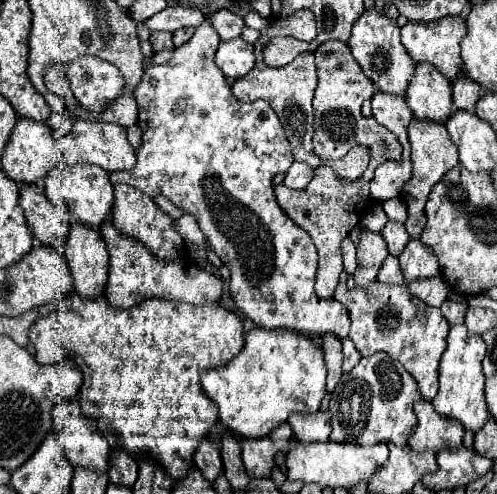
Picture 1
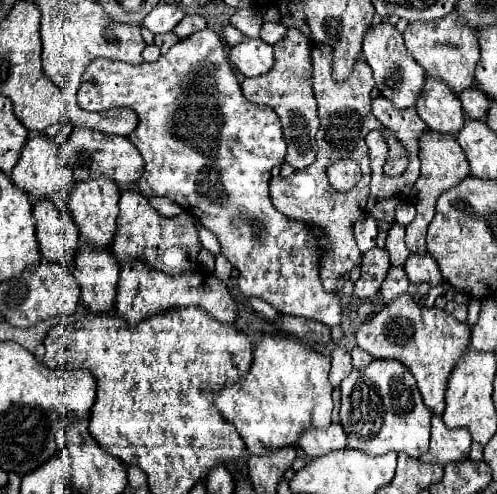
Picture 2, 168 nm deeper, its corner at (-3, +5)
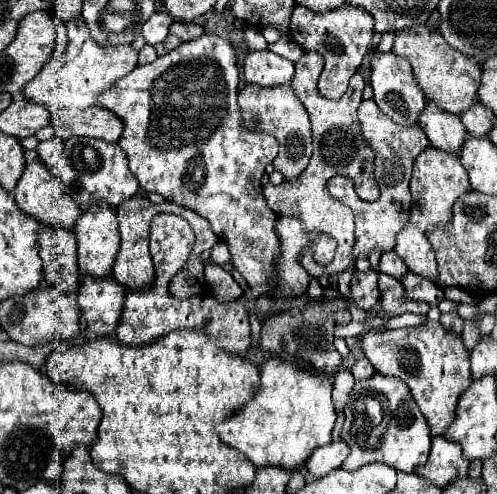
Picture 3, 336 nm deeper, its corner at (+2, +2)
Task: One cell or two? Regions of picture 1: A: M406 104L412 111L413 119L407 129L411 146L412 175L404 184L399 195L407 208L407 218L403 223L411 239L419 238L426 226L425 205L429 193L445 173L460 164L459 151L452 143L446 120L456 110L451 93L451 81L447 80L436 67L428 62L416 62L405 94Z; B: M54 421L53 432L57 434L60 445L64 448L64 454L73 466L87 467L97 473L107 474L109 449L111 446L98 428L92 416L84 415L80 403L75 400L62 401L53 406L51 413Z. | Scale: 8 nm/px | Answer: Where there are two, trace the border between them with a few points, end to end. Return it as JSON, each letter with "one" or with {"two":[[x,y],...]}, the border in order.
{"A":{"two":[[413,117],[428,118],[444,123]]},"B":"one"}

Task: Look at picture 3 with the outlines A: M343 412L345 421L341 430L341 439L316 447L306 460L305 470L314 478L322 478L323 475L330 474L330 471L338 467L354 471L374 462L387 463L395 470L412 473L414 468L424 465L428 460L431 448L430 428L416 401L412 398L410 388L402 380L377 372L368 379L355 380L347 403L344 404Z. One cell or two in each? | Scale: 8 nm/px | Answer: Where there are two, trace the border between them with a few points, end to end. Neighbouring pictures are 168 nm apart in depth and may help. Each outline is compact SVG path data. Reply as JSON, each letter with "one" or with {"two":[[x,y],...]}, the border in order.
{"A":{"two":[[341,439],[349,448],[341,466]]}}

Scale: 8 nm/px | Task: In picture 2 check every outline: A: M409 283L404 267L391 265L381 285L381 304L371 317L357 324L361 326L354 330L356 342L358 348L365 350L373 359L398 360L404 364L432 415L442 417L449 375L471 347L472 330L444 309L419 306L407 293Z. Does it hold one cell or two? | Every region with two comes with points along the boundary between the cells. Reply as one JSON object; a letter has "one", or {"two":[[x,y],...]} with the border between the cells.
{"A":{"two":[[406,293],[402,293],[389,304],[381,304]]}}

